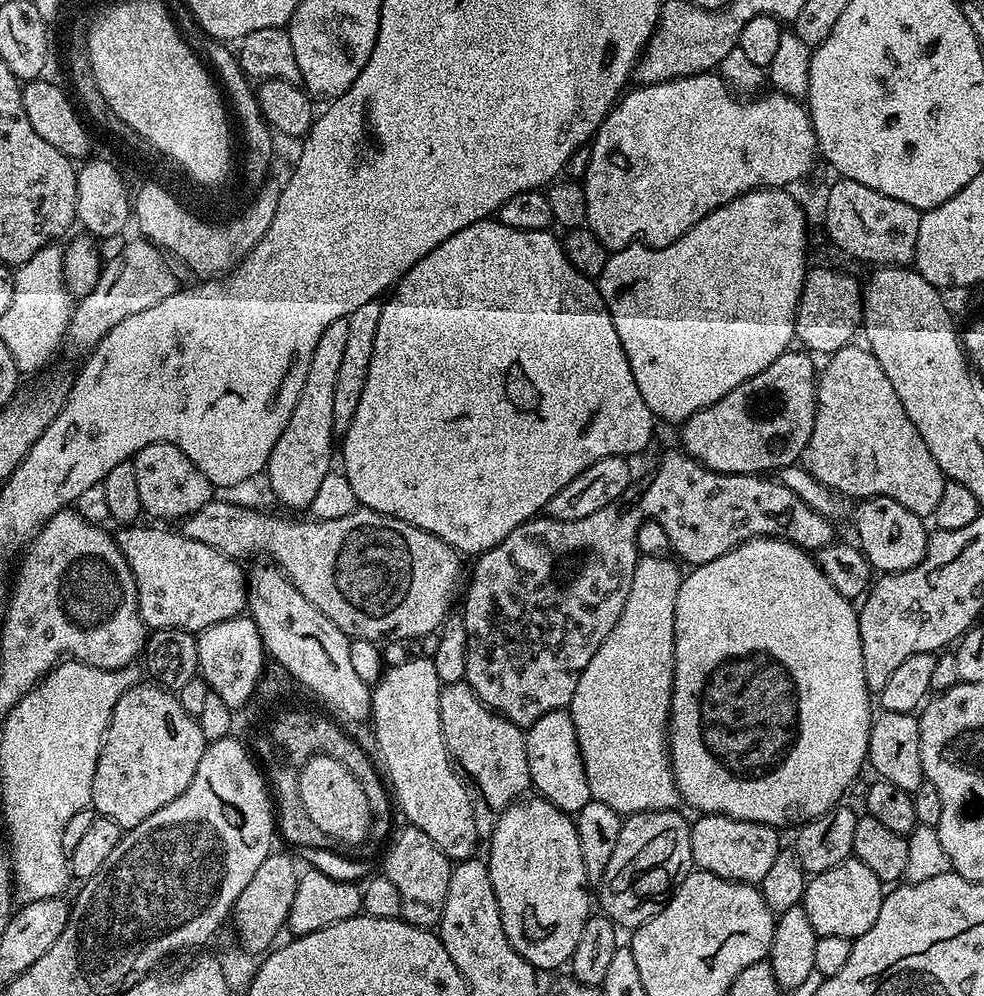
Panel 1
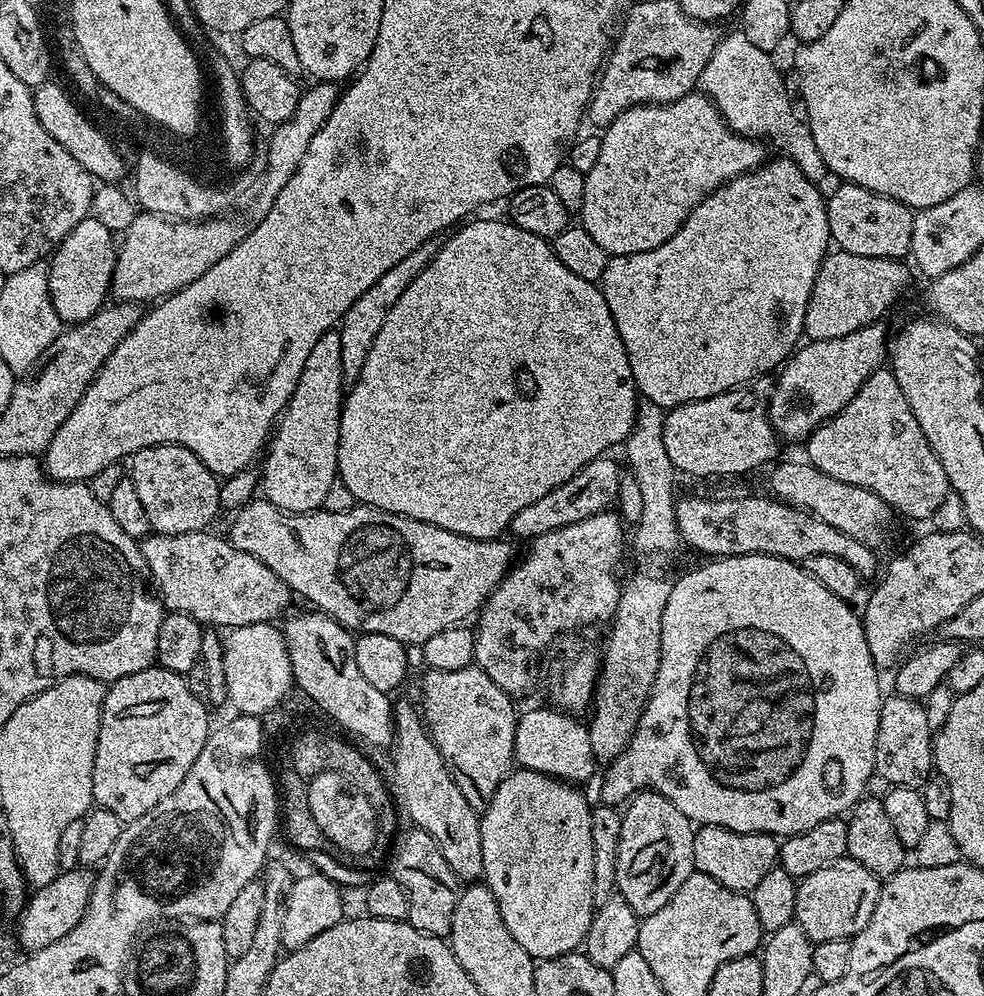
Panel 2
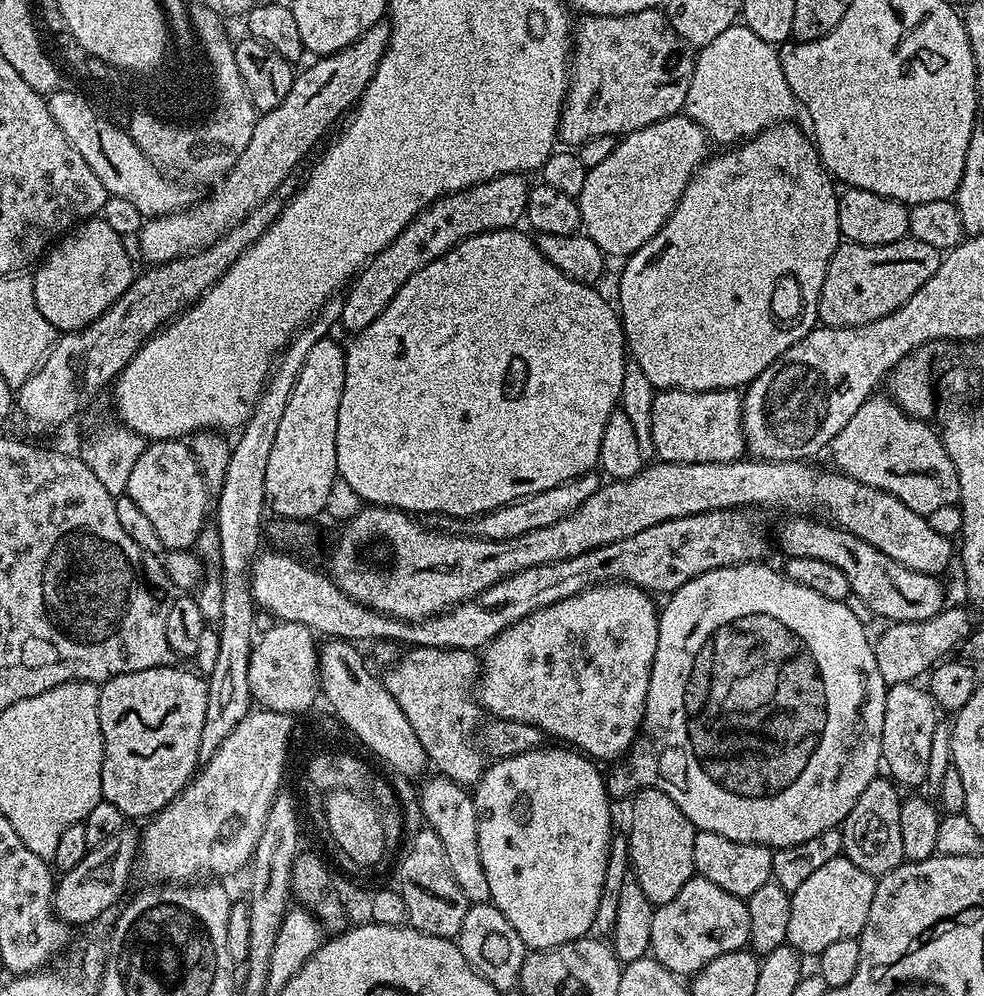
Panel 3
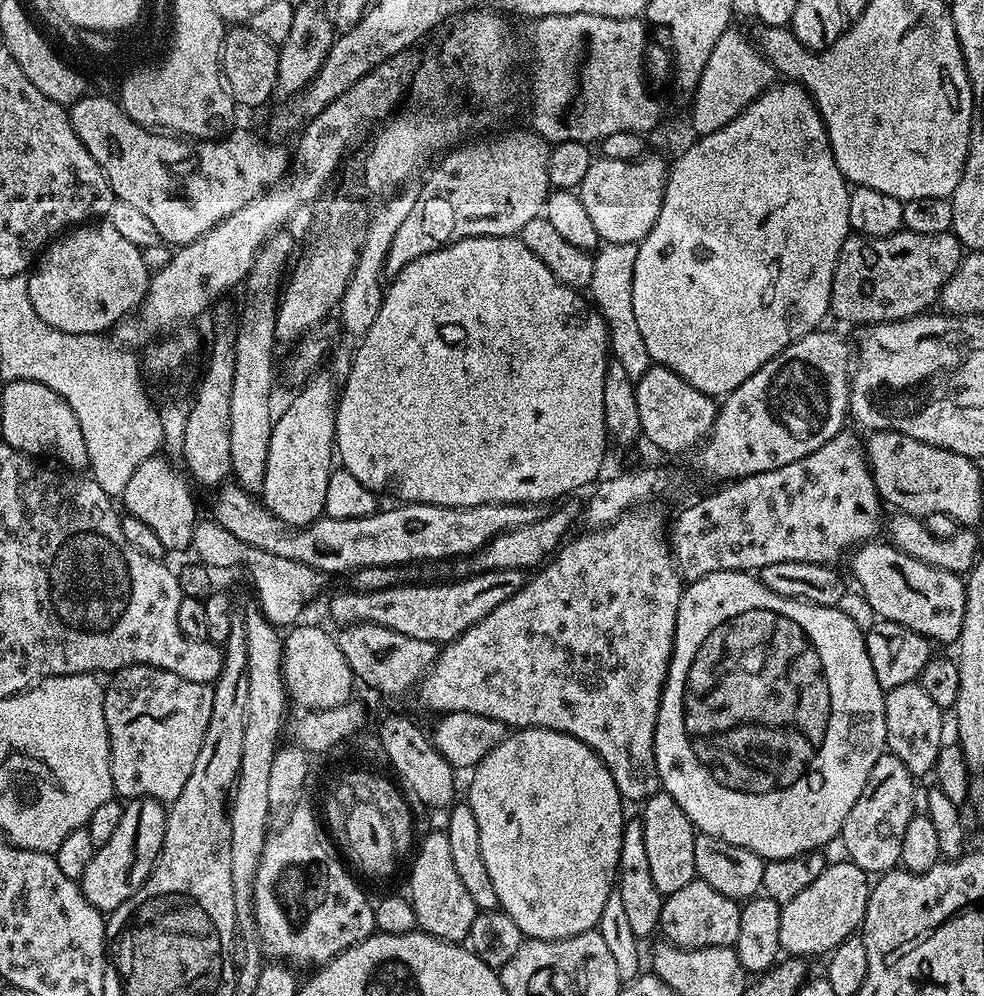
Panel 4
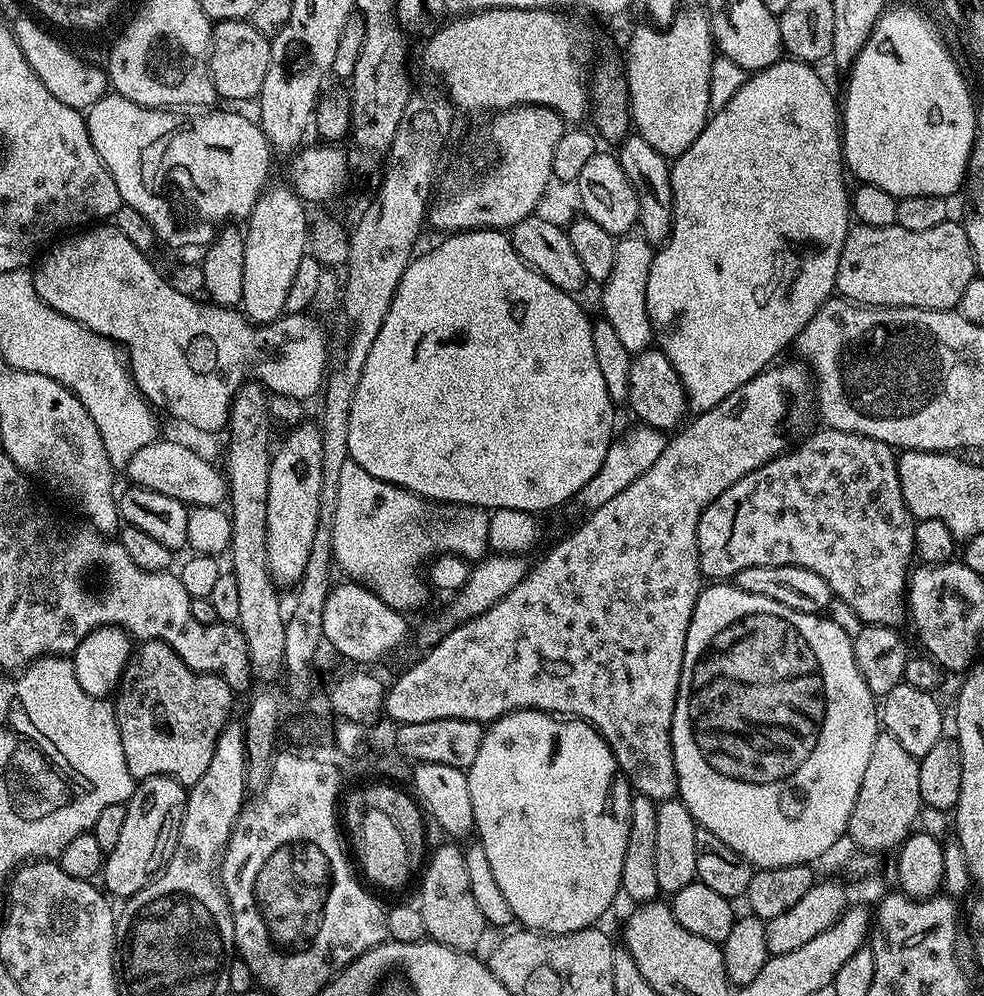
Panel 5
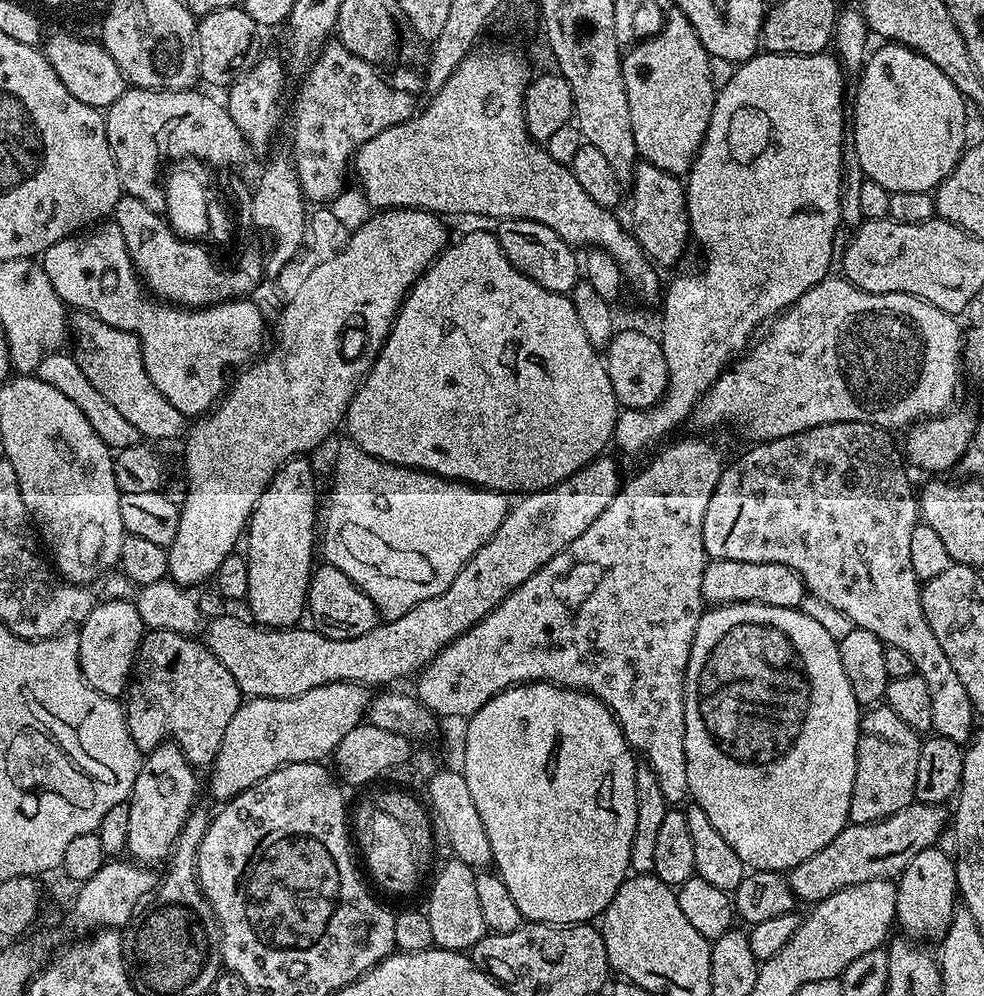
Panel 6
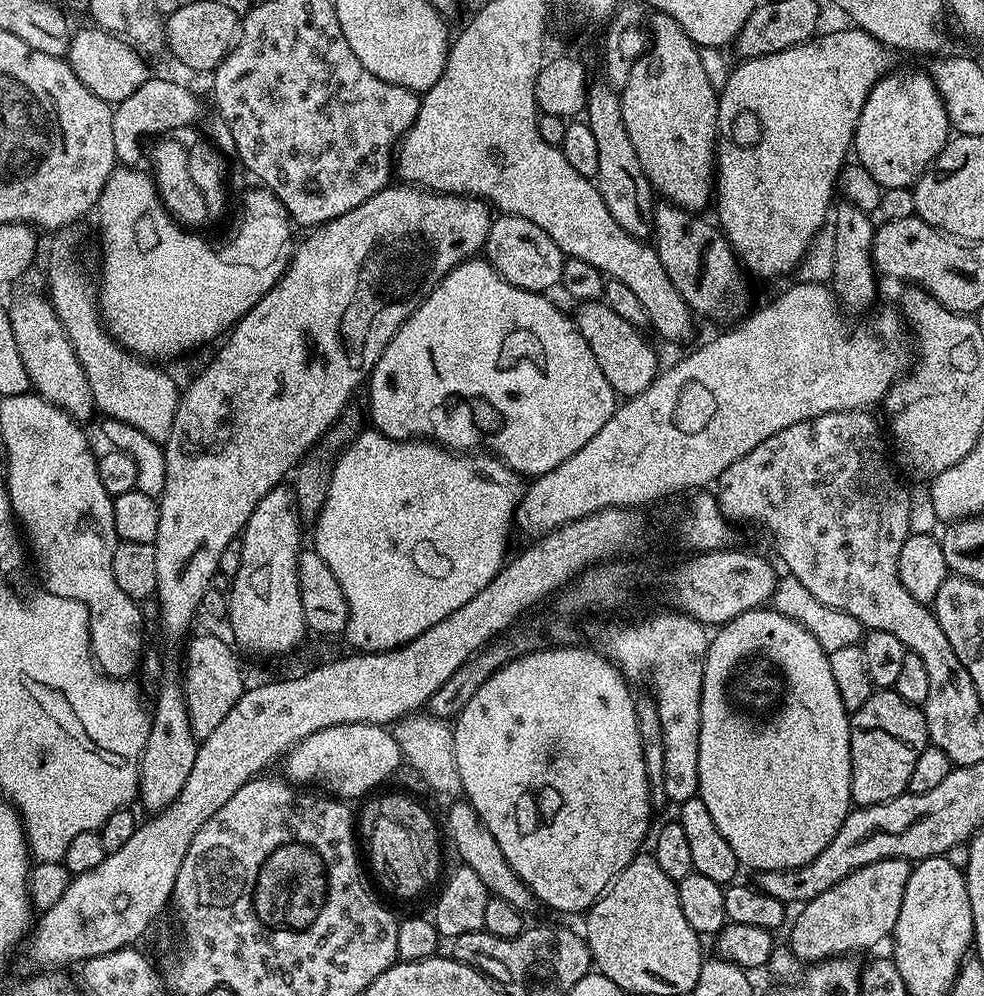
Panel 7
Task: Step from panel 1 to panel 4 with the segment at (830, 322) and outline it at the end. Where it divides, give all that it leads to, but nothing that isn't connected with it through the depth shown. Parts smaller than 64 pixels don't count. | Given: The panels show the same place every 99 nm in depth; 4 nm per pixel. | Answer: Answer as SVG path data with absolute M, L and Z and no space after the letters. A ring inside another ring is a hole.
M901 230L886 238L868 239L867 236L849 235L842 242L838 262L832 275L831 315L840 320L849 320L855 326L865 324L885 324L895 320L908 320L912 316L927 313L931 304L935 305L940 298L944 283L958 270L962 259L962 245L951 231L938 234L918 234Z

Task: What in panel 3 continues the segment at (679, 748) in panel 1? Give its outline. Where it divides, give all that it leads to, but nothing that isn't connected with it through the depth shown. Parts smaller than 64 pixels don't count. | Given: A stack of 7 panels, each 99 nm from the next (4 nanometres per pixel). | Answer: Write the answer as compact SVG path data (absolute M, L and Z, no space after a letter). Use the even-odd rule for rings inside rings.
M753 562L750 564L735 564L733 568L715 568L698 578L694 578L690 582L686 582L677 592L671 593L665 599L668 601L662 604L662 607L659 609L658 646L654 650L654 662L650 670L650 686L648 687L646 702L644 703L644 720L640 723L640 730L636 734L635 742L632 743L632 747L626 753L626 759L619 766L616 766L621 766L621 768L614 769L612 776L610 772L606 785L608 787L608 795L612 798L624 795L627 797L643 787L657 788L662 790L662 794L666 794L674 801L678 806L678 810L682 810L682 814L686 814L686 818L690 818L690 822L699 831L722 834L722 838L730 838L731 840L746 842L747 844L765 844L768 848L775 850L785 848L786 846L798 846L798 842L807 842L810 838L818 838L818 834L822 834L826 830L840 828L850 814L850 810L854 810L854 802L858 798L858 794L862 794L862 790L866 790L866 786L870 786L870 782L877 779L879 772L876 771L881 771L882 768L882 761L880 759L880 751L882 750L882 714L886 710L888 688L885 685L882 674L878 674L878 662L876 661L876 650L873 641L870 639L870 636L868 640L867 634L864 633L867 632L866 625L858 622L858 618L854 618L854 613L848 609L847 603L842 600L826 598L806 586L798 586L798 582L794 582L790 577L784 575L783 571L776 569L775 572L774 569L767 568L766 565L767 563L764 562Z

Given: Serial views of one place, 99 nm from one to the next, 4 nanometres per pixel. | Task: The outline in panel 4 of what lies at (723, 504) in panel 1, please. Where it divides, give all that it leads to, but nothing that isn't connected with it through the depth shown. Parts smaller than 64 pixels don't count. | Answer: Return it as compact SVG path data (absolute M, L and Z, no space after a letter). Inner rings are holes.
M884 540L868 541L865 544L861 544L859 548L853 551L851 556L853 558L850 562L850 568L855 580L858 582L857 587L867 598L867 601L870 602L871 608L875 610L879 619L898 622L899 625L904 625L910 630L922 634L928 641L935 642L937 645L939 645L938 643L948 644L948 646L955 645L956 639L960 636L960 631L962 630L962 618L965 617L966 606L965 579L959 573L942 570L940 567L930 566L929 563L924 563L920 559L910 558L905 552L898 550L890 542Z

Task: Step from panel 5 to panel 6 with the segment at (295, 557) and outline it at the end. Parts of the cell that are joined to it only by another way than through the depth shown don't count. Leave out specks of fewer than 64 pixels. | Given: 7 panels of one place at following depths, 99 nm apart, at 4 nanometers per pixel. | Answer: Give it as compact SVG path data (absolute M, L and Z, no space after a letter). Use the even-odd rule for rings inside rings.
M308 458L287 460L276 472L262 498L258 498L252 517L248 519L246 559L250 570L250 586L246 605L252 611L251 619L269 628L290 628L305 619L308 602L308 583L314 571L312 547L318 544L318 512L316 516L316 472Z

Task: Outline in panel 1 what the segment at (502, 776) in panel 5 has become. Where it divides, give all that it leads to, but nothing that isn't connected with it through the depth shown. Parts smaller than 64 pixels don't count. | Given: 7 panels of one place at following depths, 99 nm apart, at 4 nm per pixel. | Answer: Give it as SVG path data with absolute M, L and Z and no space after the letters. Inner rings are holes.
M535 798L536 800L521 799L519 802L510 805L501 812L500 817L496 820L496 825L492 831L488 844L488 856L486 855L486 863L488 865L488 873L490 874L490 882L492 889L496 895L498 902L498 910L502 914L502 926L506 938L510 942L510 946L514 946L514 950L527 963L531 964L537 970L543 968L560 968L569 963L574 954L574 946L578 946L578 938L582 934L582 926L586 926L590 915L588 909L588 888L590 882L586 878L586 866L582 866L582 846L578 846L578 834L576 833L575 819L569 813L564 812L560 808L555 808L549 800L543 798Z

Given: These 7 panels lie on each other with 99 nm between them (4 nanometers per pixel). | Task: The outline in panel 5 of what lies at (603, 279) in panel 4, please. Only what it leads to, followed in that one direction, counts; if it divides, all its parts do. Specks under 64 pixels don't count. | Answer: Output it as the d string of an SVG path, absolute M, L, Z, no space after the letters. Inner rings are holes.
M621 235L614 250L614 268L610 270L610 278L602 284L604 293L600 296L600 304L604 307L603 319L608 320L610 326L614 326L622 346L626 346L626 350L633 354L645 352L654 340L652 323L646 310L646 278L650 276L653 255L653 245L643 235Z

